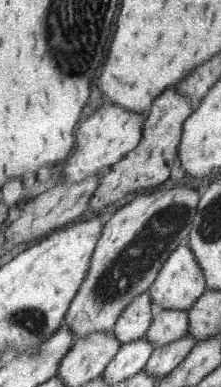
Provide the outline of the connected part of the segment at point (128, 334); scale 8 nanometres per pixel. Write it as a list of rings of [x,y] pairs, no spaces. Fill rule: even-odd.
[[[148,290],[121,314],[114,330],[117,340],[123,345],[145,338],[152,327],[156,311]]]

